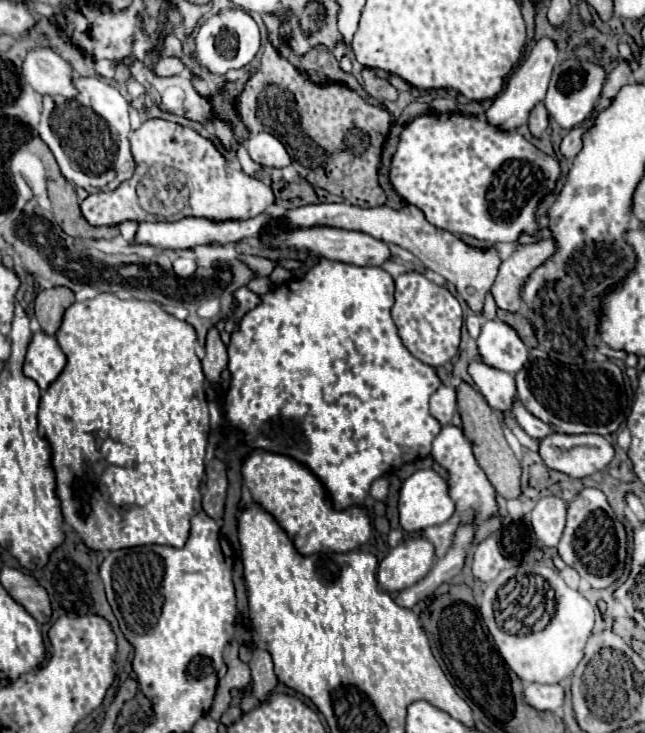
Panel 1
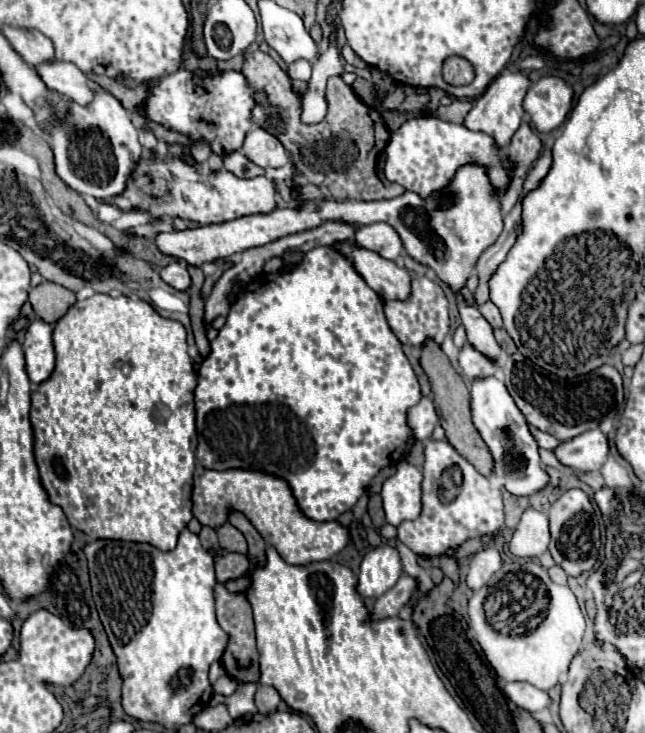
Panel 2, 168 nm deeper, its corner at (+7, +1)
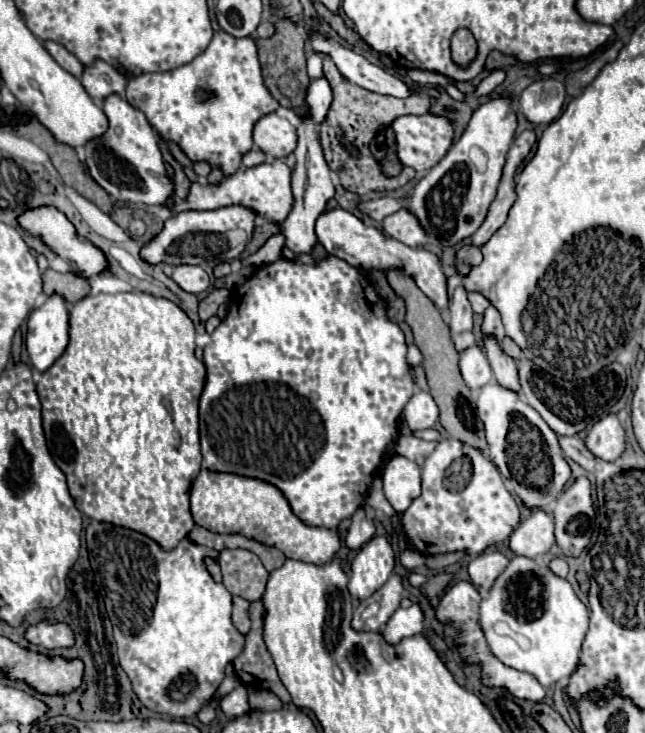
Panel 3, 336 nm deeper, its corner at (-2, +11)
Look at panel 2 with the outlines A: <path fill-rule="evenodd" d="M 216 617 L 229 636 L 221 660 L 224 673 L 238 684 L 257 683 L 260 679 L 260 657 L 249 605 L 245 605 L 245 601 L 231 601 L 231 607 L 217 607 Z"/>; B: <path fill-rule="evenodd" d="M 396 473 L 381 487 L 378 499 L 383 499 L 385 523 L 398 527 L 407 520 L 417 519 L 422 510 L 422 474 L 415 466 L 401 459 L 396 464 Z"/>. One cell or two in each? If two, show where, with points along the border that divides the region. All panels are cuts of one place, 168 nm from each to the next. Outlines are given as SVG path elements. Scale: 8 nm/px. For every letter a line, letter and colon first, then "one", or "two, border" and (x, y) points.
A: one
B: one

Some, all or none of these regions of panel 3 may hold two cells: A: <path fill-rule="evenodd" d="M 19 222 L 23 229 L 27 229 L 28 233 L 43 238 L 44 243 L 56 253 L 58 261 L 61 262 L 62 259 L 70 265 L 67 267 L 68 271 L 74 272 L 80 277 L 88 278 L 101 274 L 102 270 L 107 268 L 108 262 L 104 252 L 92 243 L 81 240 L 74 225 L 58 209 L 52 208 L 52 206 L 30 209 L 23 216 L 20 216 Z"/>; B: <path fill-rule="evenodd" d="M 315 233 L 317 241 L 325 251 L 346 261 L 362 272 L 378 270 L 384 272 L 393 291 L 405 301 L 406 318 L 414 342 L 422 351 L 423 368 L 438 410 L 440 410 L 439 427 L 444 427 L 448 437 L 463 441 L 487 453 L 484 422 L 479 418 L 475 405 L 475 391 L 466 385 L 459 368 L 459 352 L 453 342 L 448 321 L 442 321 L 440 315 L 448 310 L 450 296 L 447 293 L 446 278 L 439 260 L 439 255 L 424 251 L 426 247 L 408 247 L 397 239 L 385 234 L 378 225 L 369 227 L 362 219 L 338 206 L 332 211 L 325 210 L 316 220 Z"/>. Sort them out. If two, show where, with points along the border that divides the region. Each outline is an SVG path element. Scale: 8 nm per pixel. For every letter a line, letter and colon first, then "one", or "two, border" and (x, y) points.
A: one
B: two, border (384, 273), (388, 270), (396, 269), (406, 274), (442, 311)

